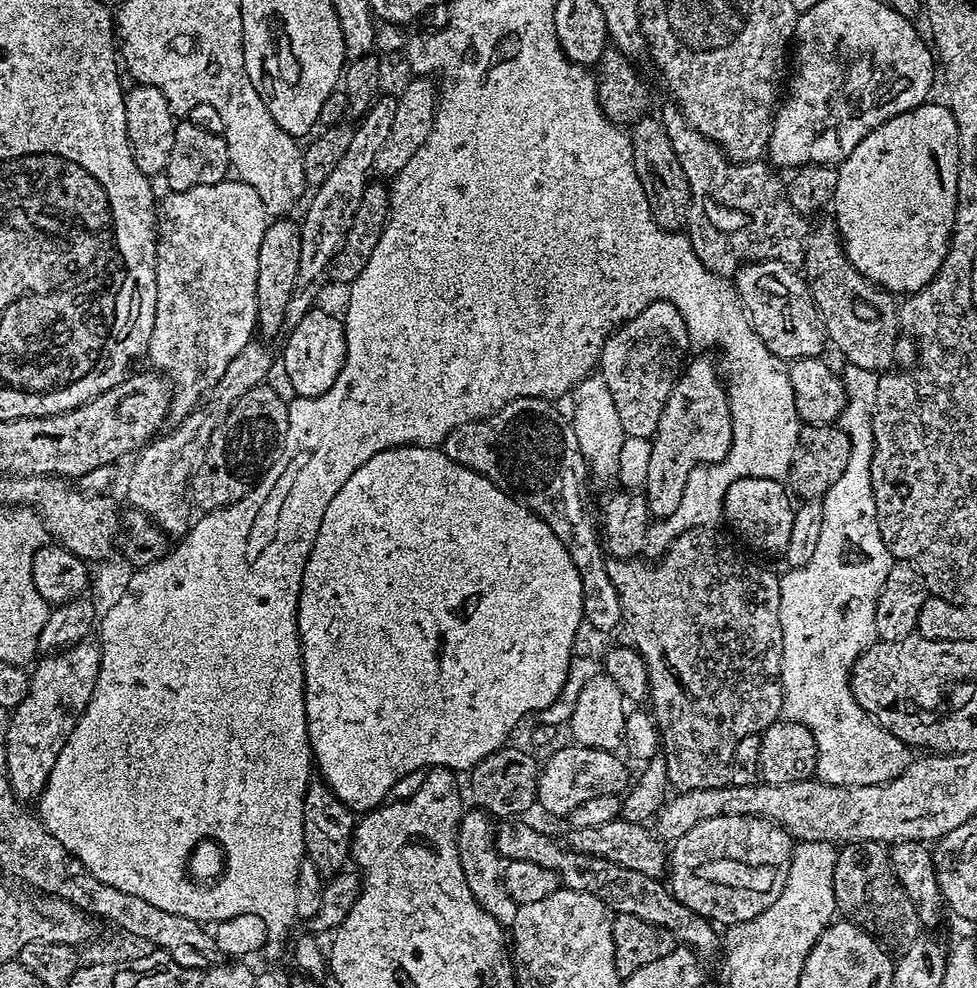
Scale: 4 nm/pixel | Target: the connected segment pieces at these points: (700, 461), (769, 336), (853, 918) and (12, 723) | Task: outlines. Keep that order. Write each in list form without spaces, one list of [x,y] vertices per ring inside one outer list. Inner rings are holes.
[[[694,356],[683,365],[674,390],[662,410],[656,435],[651,437],[650,463],[646,466],[642,494],[648,499],[649,513],[656,518],[674,514],[682,502],[686,478],[690,478],[696,468],[717,464],[726,458],[732,445],[728,390],[722,383],[717,361],[713,357],[711,360],[708,356]]]
[[[761,260],[745,264],[734,273],[734,287],[744,311],[762,342],[786,362],[820,356],[826,346],[823,319],[812,300],[805,277],[782,260]]]
[[[868,840],[843,845],[837,853],[832,881],[837,913],[870,933],[887,949],[901,952],[919,939],[922,925],[917,911],[894,875],[891,855],[881,843]],[[858,866],[866,866],[866,871],[858,872]]]
[[[89,638],[70,646],[62,653],[45,655],[41,659],[44,661],[36,669],[31,669],[26,698],[22,698],[17,708],[11,709],[6,734],[6,766],[12,792],[21,802],[39,801],[50,778],[50,770],[54,770],[54,762],[58,762],[58,754],[62,754],[62,746],[66,746],[66,738],[70,738],[78,718],[82,718],[94,694],[94,686],[100,677],[102,651],[101,645],[96,645],[94,641],[95,639]]]

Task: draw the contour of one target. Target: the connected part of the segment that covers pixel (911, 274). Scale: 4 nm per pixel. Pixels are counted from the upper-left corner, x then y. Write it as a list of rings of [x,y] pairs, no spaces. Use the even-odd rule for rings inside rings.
[[[925,102],[917,108],[911,108],[909,112],[898,114],[882,126],[878,126],[858,146],[854,146],[852,153],[845,158],[838,168],[838,186],[834,197],[834,223],[839,232],[840,241],[844,245],[845,254],[850,262],[865,276],[866,279],[884,288],[893,294],[911,294],[922,290],[938,274],[942,257],[948,252],[952,239],[952,227],[956,217],[956,195],[958,194],[958,170],[960,169],[960,143],[958,142],[958,126],[954,122],[954,114],[948,108],[947,103],[932,104]]]

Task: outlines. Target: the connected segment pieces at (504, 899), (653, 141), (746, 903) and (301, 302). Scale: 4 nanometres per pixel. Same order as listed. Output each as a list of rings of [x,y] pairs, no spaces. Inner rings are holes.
[[[469,807],[460,819],[458,826],[458,862],[464,871],[466,886],[470,886],[470,894],[474,894],[474,902],[494,918],[502,926],[511,926],[516,917],[518,905],[504,888],[505,859],[496,848],[496,828],[493,817],[482,808]]]
[[[641,115],[631,125],[632,165],[642,182],[642,190],[650,202],[652,219],[660,223],[660,227],[669,230],[680,230],[688,223],[688,207],[690,206],[690,182],[686,182],[686,173],[678,163],[678,154],[674,154],[674,146],[670,142],[670,134],[666,134],[663,124],[655,115]]]
[[[758,816],[710,818],[687,830],[671,845],[666,860],[666,883],[674,898],[678,898],[682,906],[690,906],[694,914],[702,914],[702,918],[720,926],[744,924],[770,907],[786,886],[794,847],[794,840],[788,835],[789,829]]]
[[[381,95],[376,103],[364,113],[355,125],[350,147],[346,149],[346,158],[338,161],[334,166],[330,178],[322,182],[315,189],[312,201],[308,204],[308,213],[304,220],[299,221],[300,241],[302,242],[302,255],[298,257],[298,274],[294,282],[294,294],[284,310],[284,322],[289,329],[298,326],[307,312],[311,312],[320,291],[324,288],[324,279],[330,276],[332,260],[338,254],[346,234],[350,230],[350,222],[354,222],[354,214],[362,202],[364,187],[370,182],[368,175],[373,175],[378,158],[378,150],[382,150],[382,142],[386,142],[390,135],[390,126],[394,126],[394,110],[396,109],[396,96]],[[316,300],[316,301],[315,301]]]

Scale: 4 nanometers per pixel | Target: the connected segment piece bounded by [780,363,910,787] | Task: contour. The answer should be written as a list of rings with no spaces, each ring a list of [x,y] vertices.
[[[849,363],[844,368],[841,380],[844,384],[845,404],[843,414],[836,424],[850,439],[850,462],[846,462],[842,478],[838,478],[838,482],[834,482],[834,486],[830,486],[830,490],[822,498],[822,535],[818,538],[814,554],[801,568],[788,568],[786,574],[780,576],[780,685],[784,699],[783,719],[806,726],[806,730],[810,730],[810,734],[814,736],[815,779],[834,786],[856,787],[886,783],[902,774],[910,763],[910,748],[897,736],[881,728],[862,710],[862,706],[858,706],[852,688],[848,685],[848,677],[852,675],[852,663],[870,645],[877,643],[876,603],[894,558],[882,542],[870,482],[870,462],[873,454],[872,412],[877,400],[879,375],[873,370]]]

